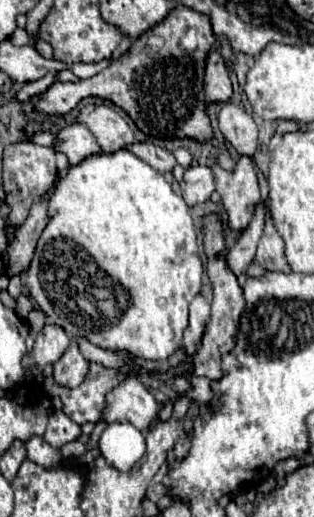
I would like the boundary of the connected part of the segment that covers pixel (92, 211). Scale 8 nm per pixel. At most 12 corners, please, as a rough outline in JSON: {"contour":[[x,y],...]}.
{"contour":[[128,150],[72,166],[26,286],[76,338],[166,360],[202,260]]}

